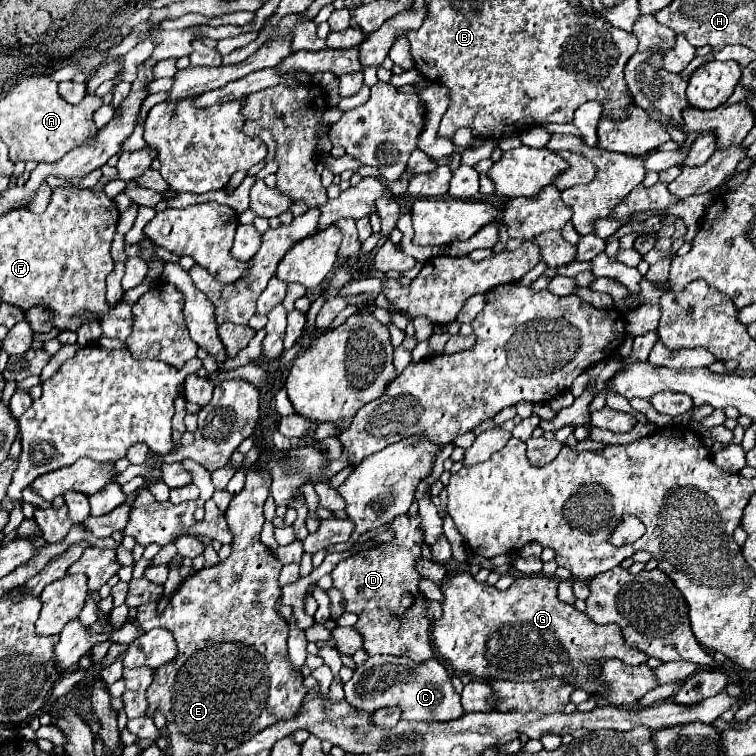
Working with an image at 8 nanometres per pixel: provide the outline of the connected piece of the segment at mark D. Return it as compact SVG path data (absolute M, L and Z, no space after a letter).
M397 516L389 524L389 530L393 530L393 534L395 534L391 542L387 542L381 548L373 548L373 550L349 556L333 568L333 572L331 572L333 588L337 588L341 592L345 612L357 614L359 620L355 622L353 628L363 636L363 650L369 656L391 654L391 656L411 658L413 662L425 662L425 660L433 658L433 648L429 642L429 626L431 626L433 616L421 604L421 602L425 602L425 598L419 592L421 576L415 570L415 562L421 560L421 546L425 544L425 540L421 538L421 518L419 516L413 516L413 518Z

